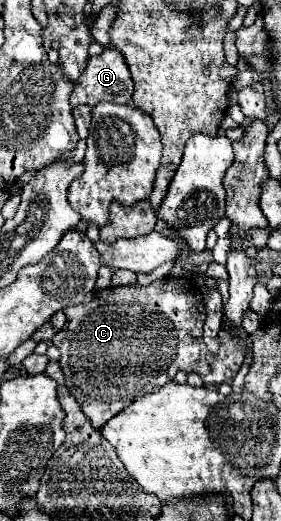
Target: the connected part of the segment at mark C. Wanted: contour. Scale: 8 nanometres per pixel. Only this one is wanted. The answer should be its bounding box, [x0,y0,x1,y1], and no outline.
[52,276,244,430]

